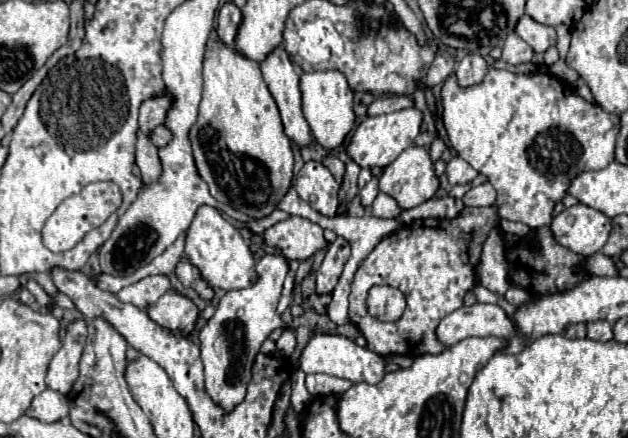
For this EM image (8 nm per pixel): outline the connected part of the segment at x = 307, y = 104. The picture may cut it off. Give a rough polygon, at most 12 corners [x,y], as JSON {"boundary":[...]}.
{"boundary":[[338,70],[302,72],[302,112],[326,150],[354,126]]}

